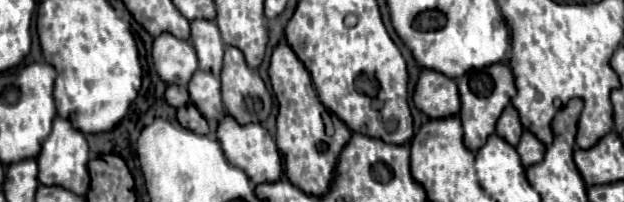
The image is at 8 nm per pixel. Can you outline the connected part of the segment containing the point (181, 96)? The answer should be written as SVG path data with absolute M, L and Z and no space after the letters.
M169 85L165 91L165 99L171 107L183 107L189 103L189 91L187 87L173 87Z

